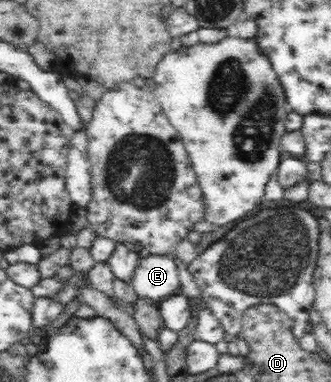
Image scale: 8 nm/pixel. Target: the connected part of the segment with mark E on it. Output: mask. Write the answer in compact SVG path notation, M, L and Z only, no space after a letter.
M151 253L139 259L132 280L136 296L158 302L180 291L178 263L170 255Z

